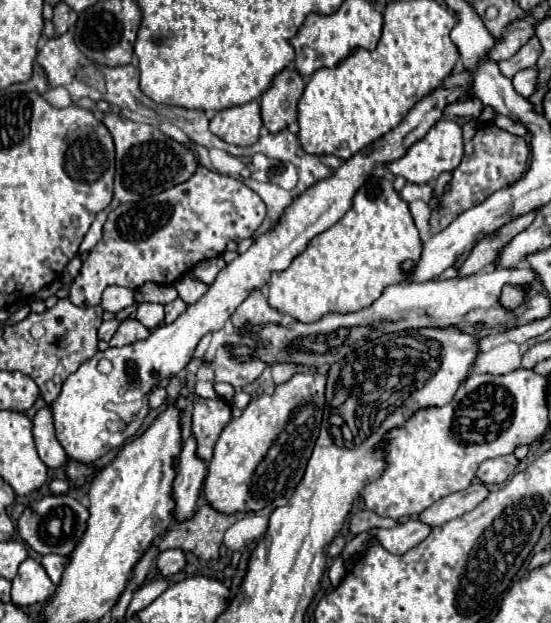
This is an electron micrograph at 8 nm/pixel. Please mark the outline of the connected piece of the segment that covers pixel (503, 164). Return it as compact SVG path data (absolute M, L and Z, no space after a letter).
M487 122L483 126L479 126L477 134L473 138L464 143L464 155L459 168L453 172L451 178L451 190L443 194L441 200L441 208L437 208L437 200L431 200L431 232L437 234L441 232L445 226L449 226L461 212L481 204L485 198L489 198L493 192L507 188L511 184L515 184L525 168L527 168L527 160L529 160L529 146L523 138L517 138L509 132L499 130L493 122Z

